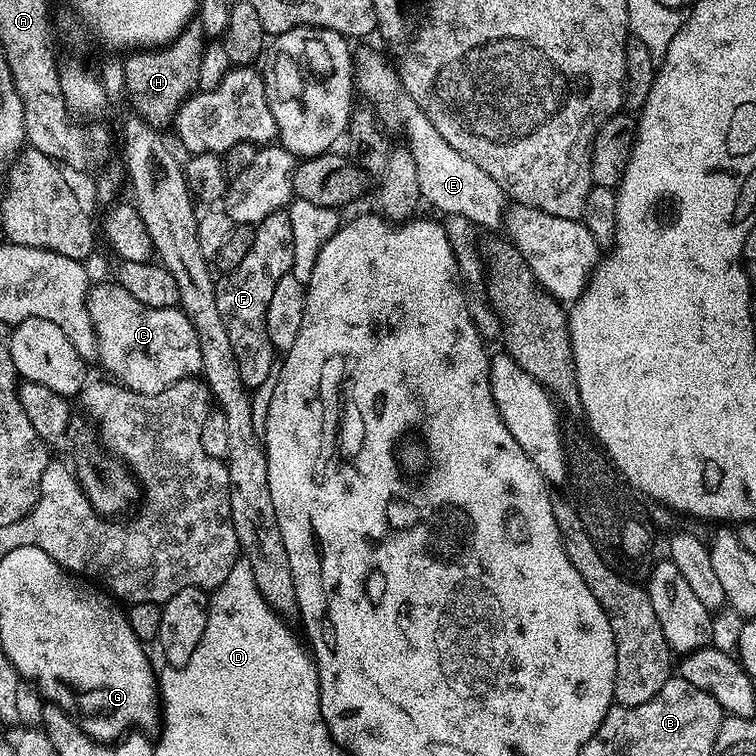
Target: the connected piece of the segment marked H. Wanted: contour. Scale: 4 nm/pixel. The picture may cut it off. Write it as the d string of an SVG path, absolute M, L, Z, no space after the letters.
M198 22L187 24L174 40L159 48L149 48L147 50L136 50L131 53L129 60L123 61L124 65L124 85L127 95L132 95L132 100L136 103L135 111L143 116L149 124L153 126L171 125L176 118L177 110L188 101L189 96L199 89L198 70L202 67L202 54L206 47L206 37L202 26Z

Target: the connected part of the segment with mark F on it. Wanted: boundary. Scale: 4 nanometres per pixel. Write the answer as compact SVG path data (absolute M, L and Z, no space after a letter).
M287 211L270 214L270 218L255 225L255 230L250 254L246 254L246 259L216 286L218 314L222 314L226 334L230 334L230 346L234 346L234 358L238 358L240 377L249 390L262 386L262 382L266 382L266 374L277 367L278 353L270 342L266 312L274 295L274 286L278 286L283 276L291 273L294 262L294 237Z

